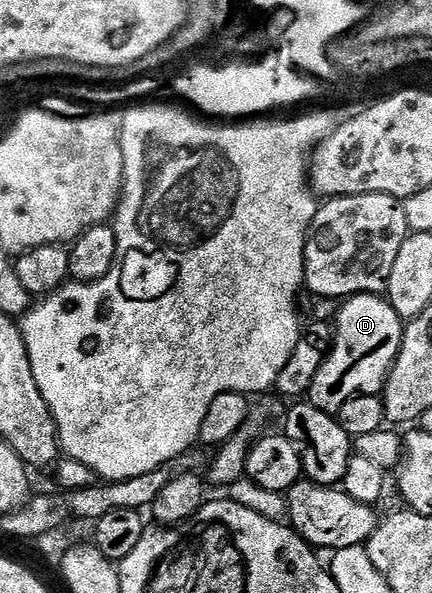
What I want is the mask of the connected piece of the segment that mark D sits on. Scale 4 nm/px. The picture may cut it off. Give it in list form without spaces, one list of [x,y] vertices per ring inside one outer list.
[[[359,293],[342,302],[339,314],[333,317],[333,340],[331,350],[321,363],[311,384],[310,404],[321,411],[338,414],[345,399],[357,395],[380,396],[387,381],[399,344],[403,342],[405,322],[393,311],[386,296],[378,293]]]

